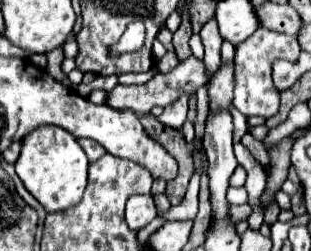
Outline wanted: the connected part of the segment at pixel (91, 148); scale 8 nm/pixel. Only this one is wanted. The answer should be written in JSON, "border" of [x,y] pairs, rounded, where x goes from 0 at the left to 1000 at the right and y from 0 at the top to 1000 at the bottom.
{"border":[[[248,554],[248,570],[260,578],[260,594],[273,602],[273,618],[280,618],[280,633],[299,649],[299,641],[312,641],[331,610],[338,610],[338,594],[325,586],[325,578],[312,578],[305,562],[286,562],[286,554]]]}

